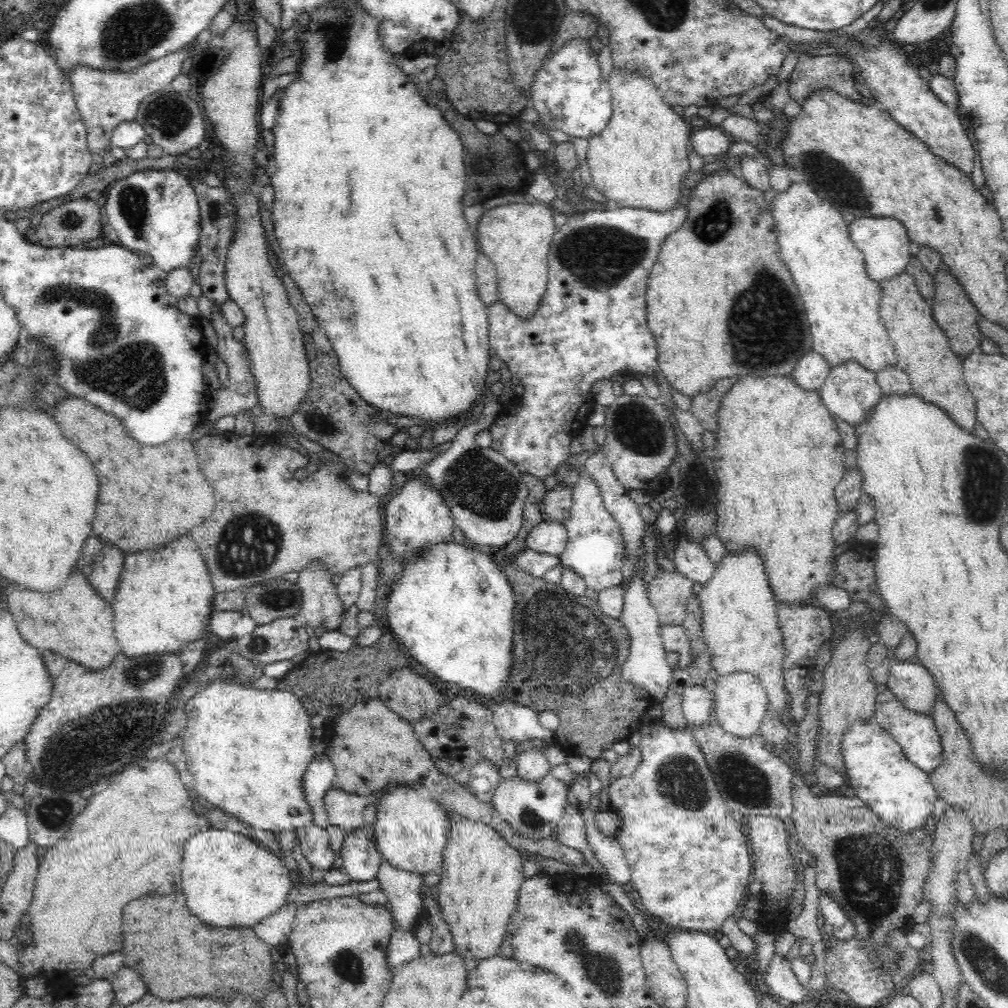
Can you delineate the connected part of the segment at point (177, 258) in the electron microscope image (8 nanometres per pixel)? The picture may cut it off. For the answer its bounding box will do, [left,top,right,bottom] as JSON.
[102,169,202,275]

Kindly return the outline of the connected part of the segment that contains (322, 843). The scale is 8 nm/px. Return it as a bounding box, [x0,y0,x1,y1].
[296,825,336,872]

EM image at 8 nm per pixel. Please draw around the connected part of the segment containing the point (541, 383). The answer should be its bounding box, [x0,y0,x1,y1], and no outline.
[489,206,688,478]

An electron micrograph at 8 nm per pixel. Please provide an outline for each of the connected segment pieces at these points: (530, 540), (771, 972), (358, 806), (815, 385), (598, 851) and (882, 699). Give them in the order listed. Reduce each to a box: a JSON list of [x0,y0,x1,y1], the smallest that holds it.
[[524,520,568,558],[764,955,809,1004],[322,788,378,831],[793,350,831,394],[581,809,632,885],[874,686,942,775]]

